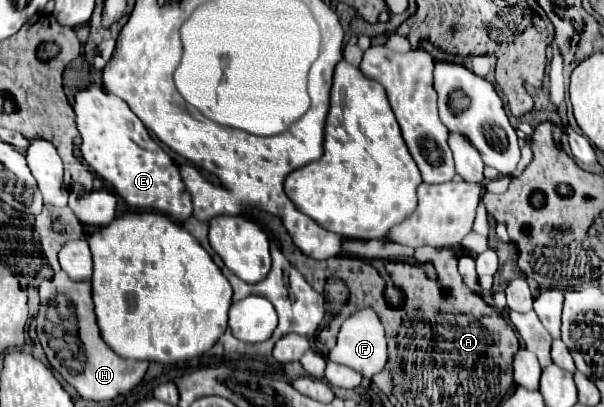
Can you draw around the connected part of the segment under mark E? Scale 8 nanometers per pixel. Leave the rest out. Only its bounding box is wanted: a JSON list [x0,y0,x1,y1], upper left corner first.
[72,84,192,222]

